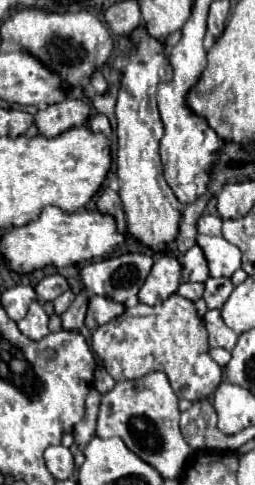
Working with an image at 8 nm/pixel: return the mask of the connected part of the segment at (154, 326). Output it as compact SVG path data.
M179 294L169 296L157 306L137 304L127 308L121 316L99 326L91 344L115 382L143 378L149 372L163 372L175 394L191 402L211 396L223 378L221 366L209 356L207 332L195 312L195 304Z

